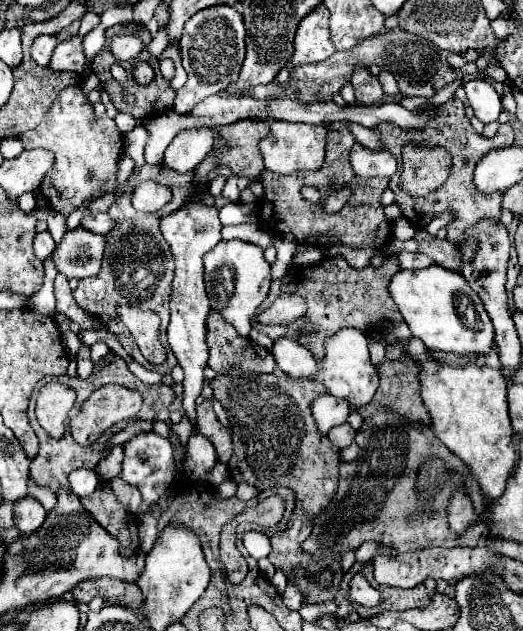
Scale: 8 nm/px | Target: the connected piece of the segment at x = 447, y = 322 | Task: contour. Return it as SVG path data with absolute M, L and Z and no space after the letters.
M431 265L427 269L417 269L417 271L399 271L389 285L389 293L393 301L397 303L403 319L407 321L413 337L421 339L427 349L431 351L451 351L459 355L487 355L493 345L495 345L495 333L493 333L493 323L483 307L483 301L475 291L467 285L467 281L461 277L457 271L449 271L439 265Z

